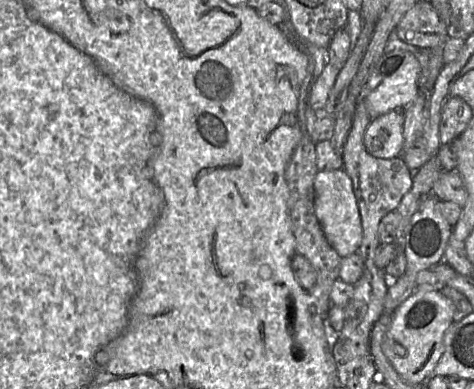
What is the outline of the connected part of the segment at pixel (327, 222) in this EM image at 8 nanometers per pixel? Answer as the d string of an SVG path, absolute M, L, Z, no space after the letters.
M342 169L318 171L314 179L314 209L328 243L341 258L358 253L362 242L362 226L353 184Z

